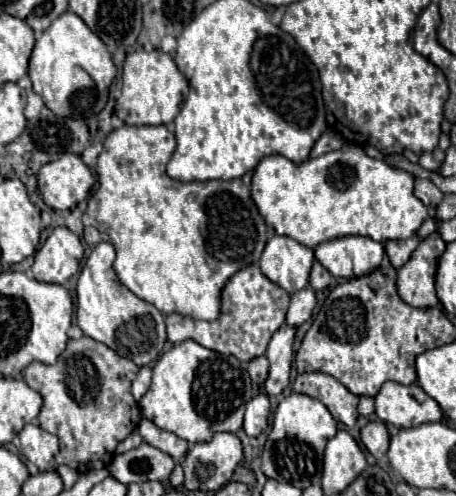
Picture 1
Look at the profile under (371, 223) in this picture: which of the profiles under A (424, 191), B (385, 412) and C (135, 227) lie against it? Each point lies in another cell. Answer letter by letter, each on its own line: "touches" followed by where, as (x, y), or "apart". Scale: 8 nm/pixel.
A: touches (415, 195)
B: apart
C: touches (258, 210)

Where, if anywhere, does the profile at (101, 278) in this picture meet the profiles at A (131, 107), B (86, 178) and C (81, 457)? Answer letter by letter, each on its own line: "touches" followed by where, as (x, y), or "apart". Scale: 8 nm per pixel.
A: apart
B: apart
C: touches (111, 348)

